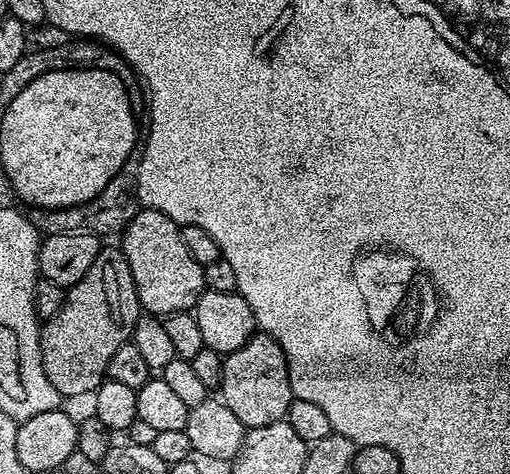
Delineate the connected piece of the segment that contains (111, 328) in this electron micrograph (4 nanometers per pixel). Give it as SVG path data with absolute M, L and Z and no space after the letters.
M101 246L86 277L67 288L62 309L58 309L54 317L43 320L40 356L42 369L46 377L50 377L50 385L58 389L61 397L91 396L104 382L114 353L118 353L123 343L131 340L132 330L141 314L134 277L123 250L119 246Z

